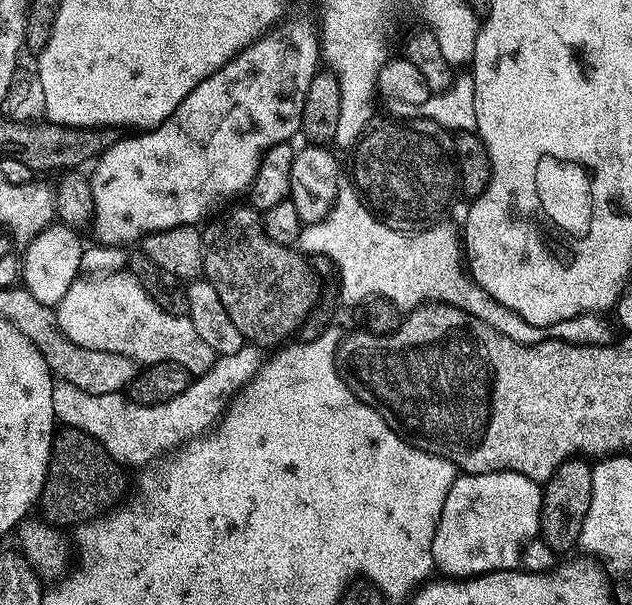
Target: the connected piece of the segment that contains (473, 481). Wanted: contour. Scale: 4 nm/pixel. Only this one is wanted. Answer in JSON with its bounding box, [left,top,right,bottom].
[432,472,542,578]

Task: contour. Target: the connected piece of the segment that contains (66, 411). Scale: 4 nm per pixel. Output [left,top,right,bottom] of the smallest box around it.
[52,342,261,465]

